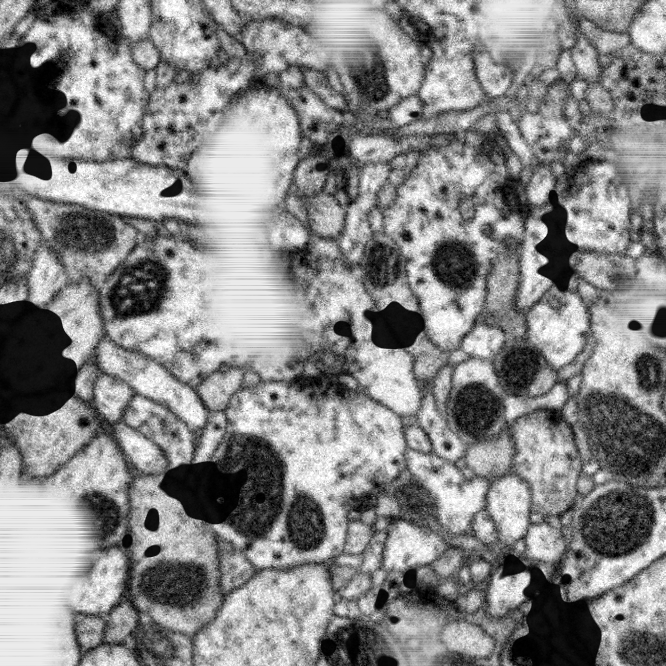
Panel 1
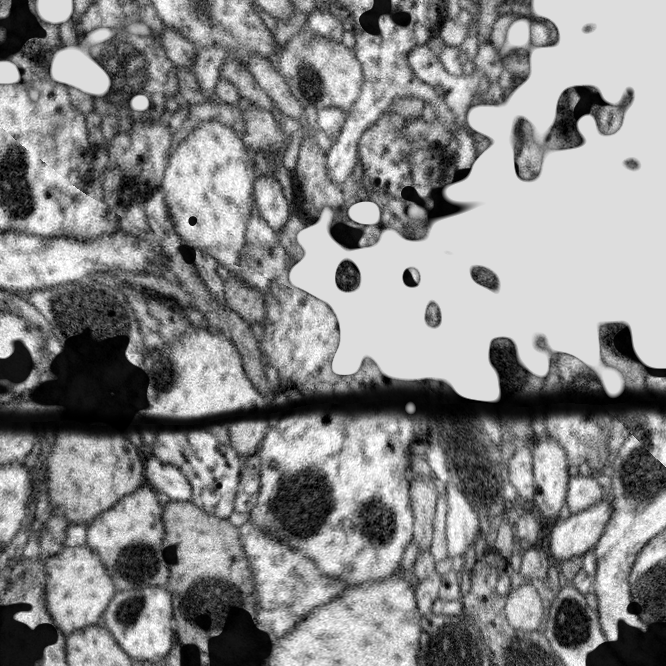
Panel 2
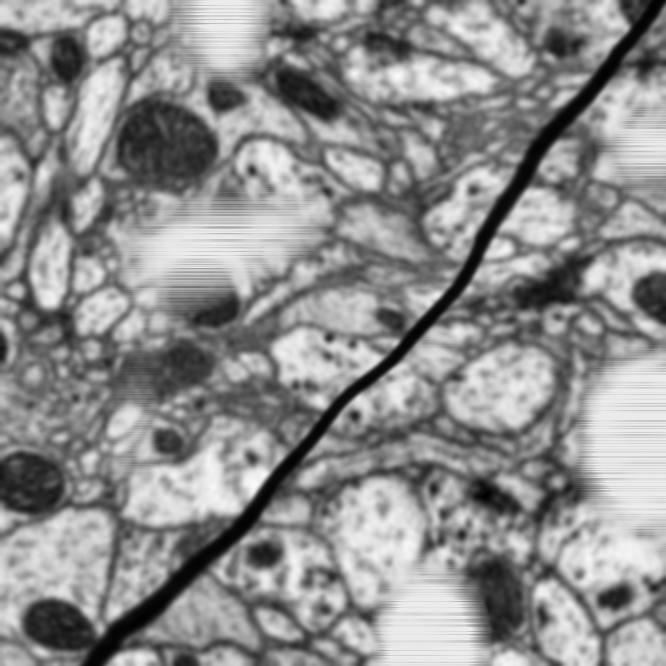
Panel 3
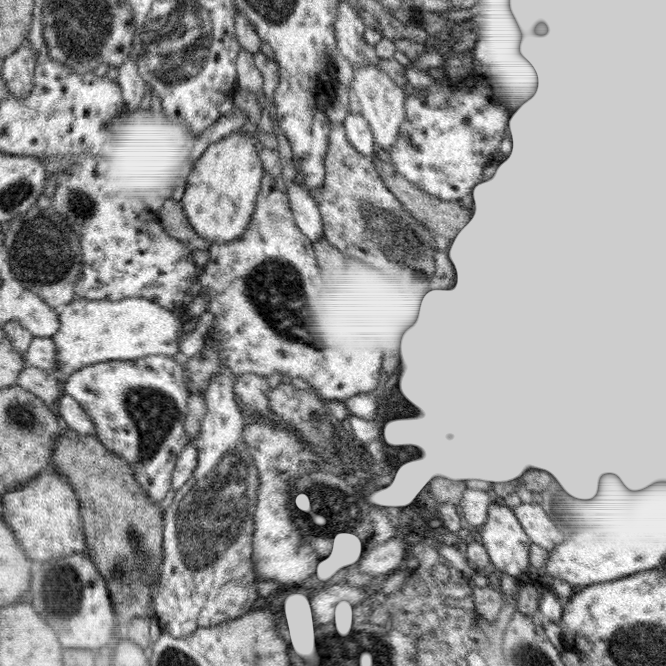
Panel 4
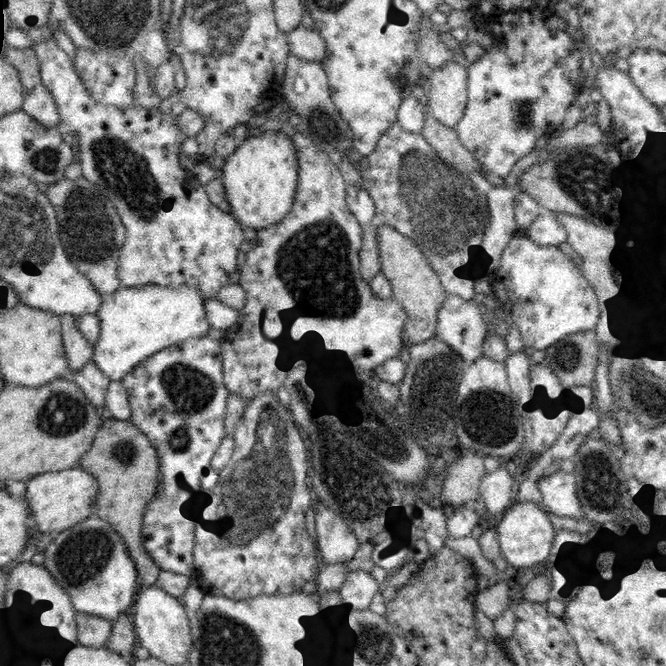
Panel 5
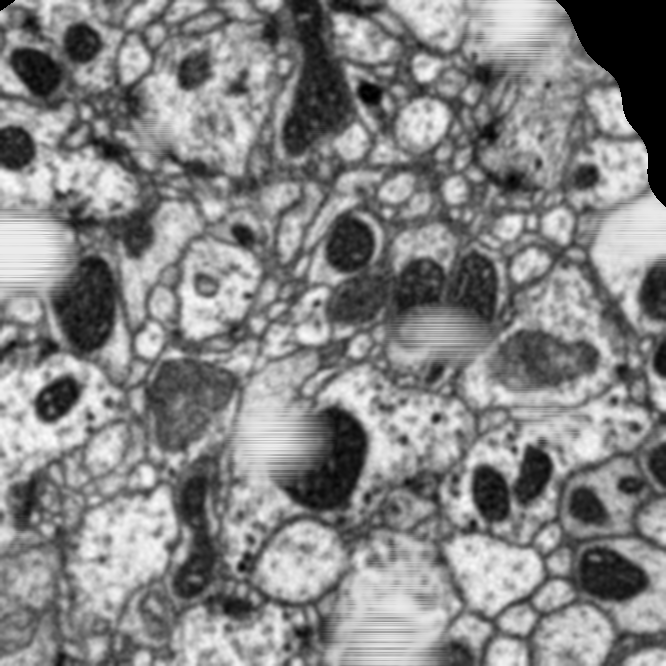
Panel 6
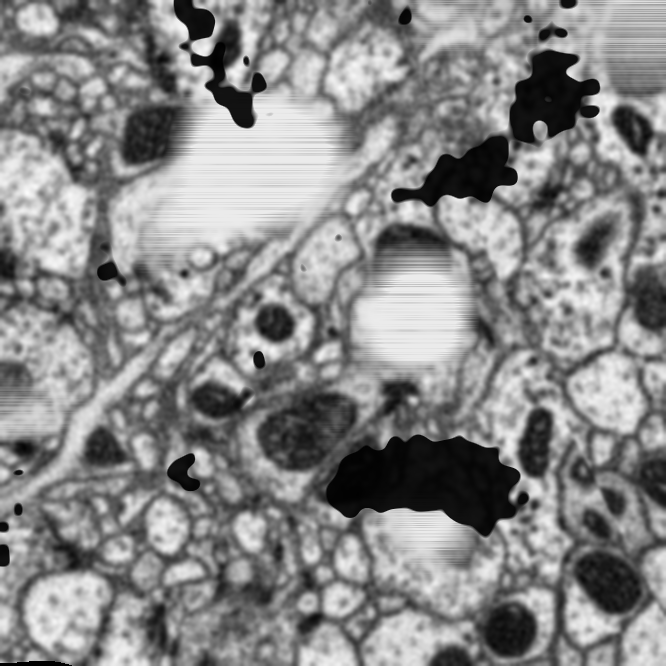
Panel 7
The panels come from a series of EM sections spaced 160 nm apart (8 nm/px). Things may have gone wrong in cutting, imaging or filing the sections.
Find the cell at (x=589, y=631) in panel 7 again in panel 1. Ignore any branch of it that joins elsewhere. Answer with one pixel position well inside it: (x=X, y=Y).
(x=96, y=582)

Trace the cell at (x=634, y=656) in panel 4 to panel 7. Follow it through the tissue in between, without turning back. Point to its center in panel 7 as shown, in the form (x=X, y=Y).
(x=63, y=612)

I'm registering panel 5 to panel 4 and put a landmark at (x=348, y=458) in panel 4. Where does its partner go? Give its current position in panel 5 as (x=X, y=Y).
(x=381, y=431)

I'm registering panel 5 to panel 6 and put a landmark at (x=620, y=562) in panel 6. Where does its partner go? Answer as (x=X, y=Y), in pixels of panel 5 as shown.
(x=50, y=441)

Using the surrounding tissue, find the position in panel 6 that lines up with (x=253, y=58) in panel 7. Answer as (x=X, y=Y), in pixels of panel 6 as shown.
(x=64, y=447)

